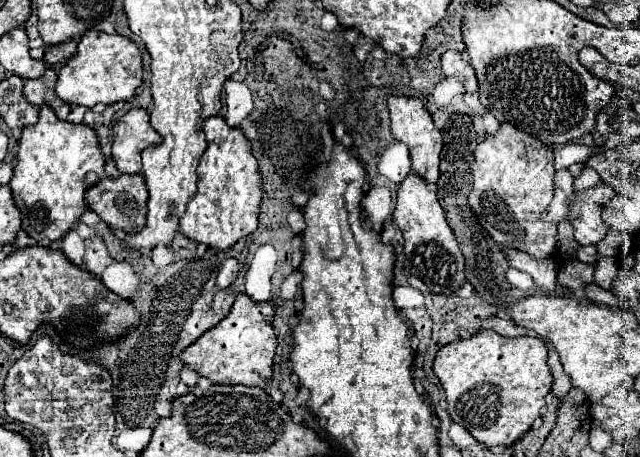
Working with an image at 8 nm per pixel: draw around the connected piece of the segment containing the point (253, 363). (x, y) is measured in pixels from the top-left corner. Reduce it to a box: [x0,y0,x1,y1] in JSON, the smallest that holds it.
[180,294,278,388]

